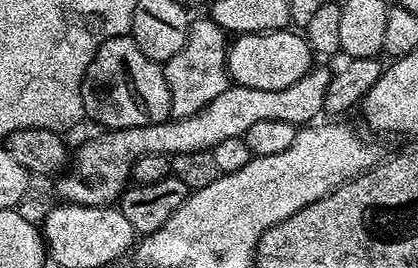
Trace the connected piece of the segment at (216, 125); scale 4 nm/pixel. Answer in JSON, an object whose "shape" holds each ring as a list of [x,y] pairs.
{"shape":[[[315,65],[311,67],[307,75],[300,77],[300,81],[296,81],[296,85],[288,85],[284,89],[248,89],[231,85],[224,89],[224,93],[220,93],[220,97],[212,97],[212,101],[208,105],[204,105],[204,109],[183,119],[171,117],[165,123],[157,123],[147,127],[133,127],[119,131],[107,130],[105,133],[98,133],[102,135],[88,140],[75,155],[73,152],[64,173],[57,176],[59,200],[89,207],[109,207],[121,200],[122,192],[131,182],[134,163],[140,157],[145,155],[173,157],[180,153],[209,151],[228,137],[246,136],[248,129],[252,129],[252,125],[257,125],[259,121],[288,121],[295,125],[313,124],[323,114],[324,93],[328,93],[331,74],[331,68]]]}

